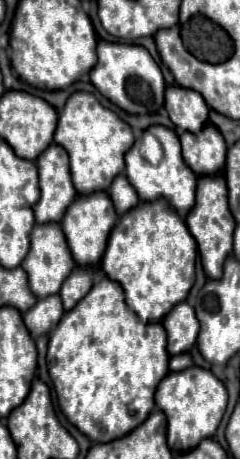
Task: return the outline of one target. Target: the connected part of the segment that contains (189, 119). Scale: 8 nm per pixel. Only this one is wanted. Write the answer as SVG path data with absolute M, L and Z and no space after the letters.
M180 85L166 87L164 107L172 123L184 131L200 131L208 123L208 107L200 93Z

